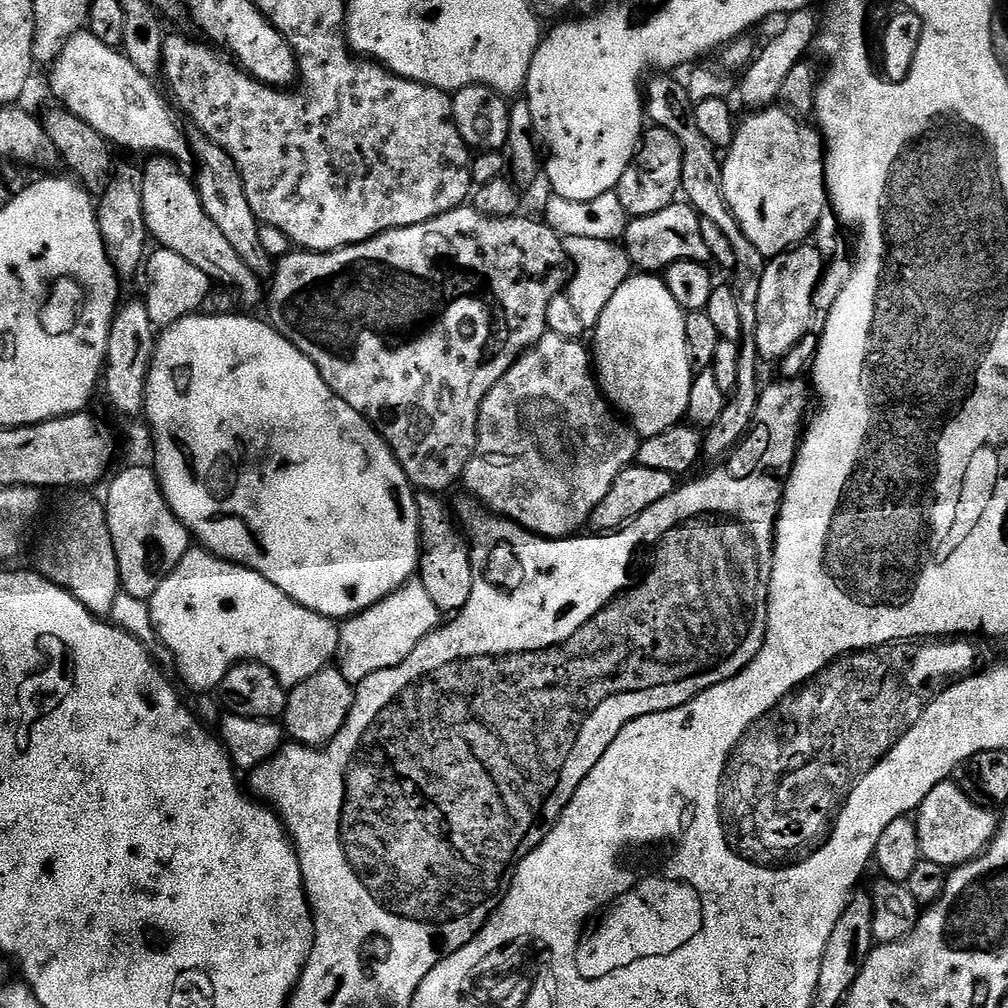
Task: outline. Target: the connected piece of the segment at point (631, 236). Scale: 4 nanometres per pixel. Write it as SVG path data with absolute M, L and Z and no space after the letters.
M673 202L666 210L658 210L658 214L638 216L628 221L628 228L622 237L622 247L628 253L629 261L636 264L641 273L660 274L674 262L683 260L709 259L708 247L702 238L700 217L697 216L691 204Z

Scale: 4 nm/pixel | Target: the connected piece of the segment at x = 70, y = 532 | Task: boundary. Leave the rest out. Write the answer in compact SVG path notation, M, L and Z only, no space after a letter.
M88 494L69 506L68 512L60 516L60 525L48 532L48 537L36 552L36 564L41 576L69 592L86 610L96 616L108 618L112 615L114 598L122 591L118 558L114 554L114 542L110 538L108 521L104 515L103 503L91 500Z

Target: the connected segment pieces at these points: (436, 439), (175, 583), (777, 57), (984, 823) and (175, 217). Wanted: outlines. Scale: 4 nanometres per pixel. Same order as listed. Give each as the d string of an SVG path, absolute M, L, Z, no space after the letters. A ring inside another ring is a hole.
M461 206L450 210L446 214L442 214L438 218L430 218L426 222L422 222L418 226L406 226L398 230L390 230L383 232L380 236L370 238L361 244L351 244L345 248L340 248L336 252L305 252L303 250L289 251L288 255L281 256L275 261L274 271L270 277L272 283L272 293L267 293L266 304L268 300L268 312L272 327L276 328L291 342L298 350L302 350L302 354L306 354L306 358L310 358L310 362L314 364L318 370L318 374L322 376L326 382L326 386L330 386L330 390L338 398L342 398L342 402L346 402L354 410L358 410L358 414L362 414L368 419L369 424L384 437L384 440L390 446L390 450L396 455L396 461L402 466L402 470L406 474L408 483L413 489L423 490L425 492L434 492L437 494L447 493L447 488L451 484L459 485L464 475L464 467L470 462L472 457L472 449L476 447L476 427L478 426L478 418L480 417L480 404L486 398L486 394L490 394L490 390L500 379L506 374L506 370L510 370L510 366L514 366L514 362L520 359L528 349L533 348L541 338L548 332L546 326L546 306L550 306L550 302L555 296L561 295L562 289L566 284L566 265L568 264L568 255L564 252L564 242L562 237L548 227L547 224L539 219L527 220L524 214L517 214L506 218L505 220L491 220L489 216L483 216L471 206ZM476 316L480 320L488 319L488 324L480 324L475 328Z
M199 546L189 547L188 553L182 558L182 562L178 562L178 566L164 579L162 586L158 586L158 590L154 590L151 600L148 601L148 609L154 618L154 626L158 630L162 642L173 655L175 671L180 671L181 678L192 688L219 689L222 678L235 664L255 662L265 664L278 678L278 682L284 685L285 689L291 690L298 687L302 682L306 682L306 678L310 678L322 671L323 668L329 667L336 660L336 651L340 649L340 630L337 621L318 614L314 610L306 610L306 606L302 606L298 602L294 602L294 598L282 594L282 590L278 590L278 586L274 586L274 582L262 578L262 574L244 568L240 564L231 564L229 560L222 560Z
M812 10L791 13L783 21L784 29L765 48L761 47L757 51L752 63L743 69L739 77L740 85L737 88L735 85L734 96L736 92L737 105L740 103L742 107L748 108L744 110L763 110L777 103L786 74L790 74L790 70L794 70L794 66L801 63L808 48L810 50L813 47L814 37L818 31L818 16L814 13Z
M955 782L934 786L915 813L921 857L938 862L945 870L957 868L979 856L996 838L998 816L991 808L974 801Z
M152 158L148 165L143 165L144 171L144 188L142 194L142 206L144 207L145 226L149 237L161 248L166 250L174 250L174 254L182 254L182 258L186 258L186 262L191 262L194 266L198 266L198 270L202 270L202 274L206 274L209 281L221 284L222 289L231 290L238 294L239 299L245 300L248 304L261 303L262 292L260 296L261 279L255 276L242 258L238 258L238 253L234 250L234 246L230 246L230 242L226 242L226 237L222 235L222 230L218 230L218 226L214 226L214 222L210 222L210 218L204 213L204 207L200 201L200 193L196 191L196 185L191 179L188 180L175 168L173 161L168 158Z

